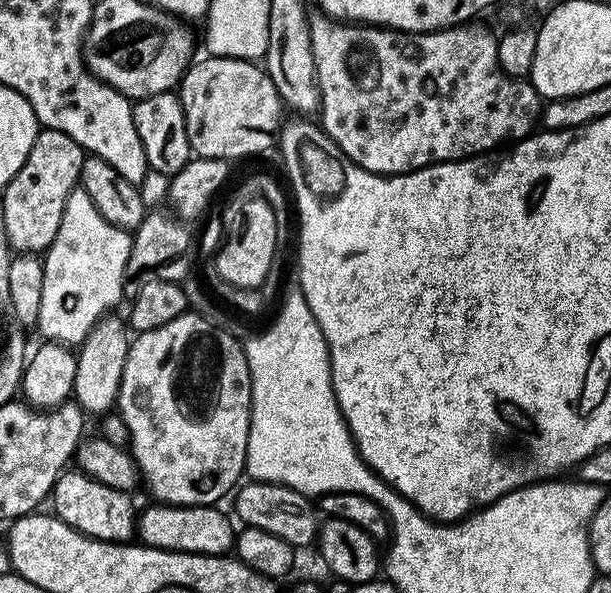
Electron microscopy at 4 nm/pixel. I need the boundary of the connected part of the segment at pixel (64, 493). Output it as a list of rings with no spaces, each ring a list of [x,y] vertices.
[[[66,470],[53,484],[51,504],[53,500],[52,511],[64,524],[85,536],[112,544],[128,544],[137,534],[139,512],[136,507],[133,509],[133,498],[128,492],[120,492],[111,486],[103,486],[103,482],[95,482],[95,478],[86,472]]]

